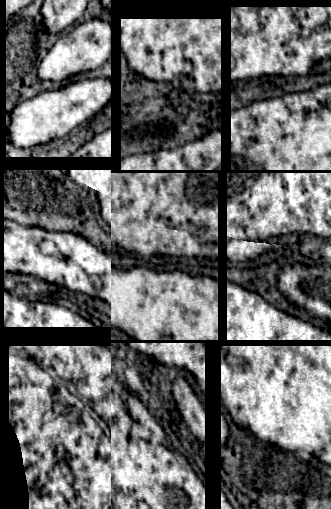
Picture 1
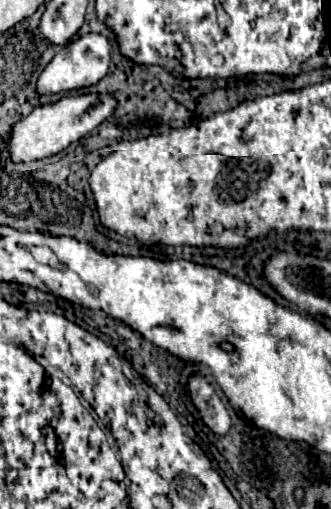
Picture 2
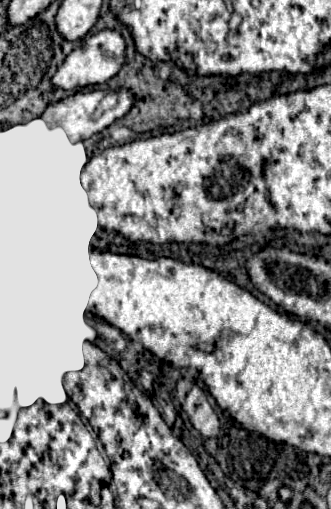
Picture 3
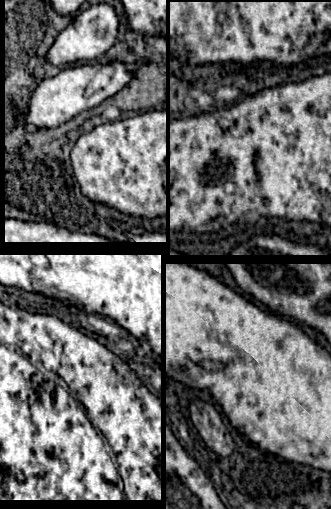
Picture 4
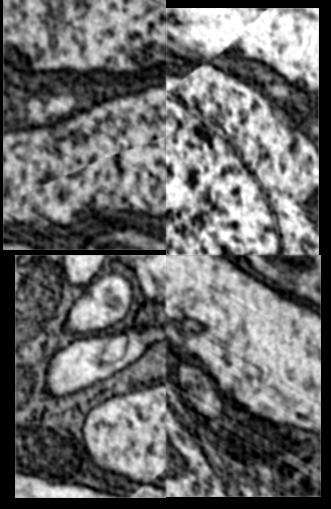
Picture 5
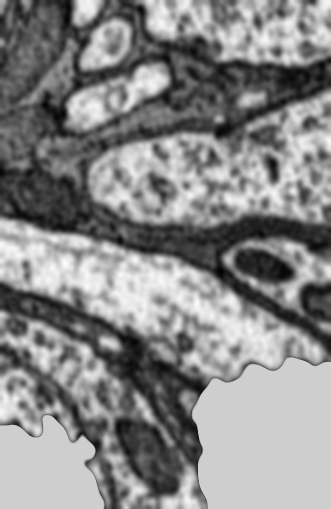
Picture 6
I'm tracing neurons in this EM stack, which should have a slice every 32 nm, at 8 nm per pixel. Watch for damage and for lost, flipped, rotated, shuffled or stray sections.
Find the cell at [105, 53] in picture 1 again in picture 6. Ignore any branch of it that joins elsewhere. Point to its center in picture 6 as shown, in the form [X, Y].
[109, 44]

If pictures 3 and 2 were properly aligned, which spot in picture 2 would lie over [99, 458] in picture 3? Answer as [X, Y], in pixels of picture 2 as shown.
[111, 457]

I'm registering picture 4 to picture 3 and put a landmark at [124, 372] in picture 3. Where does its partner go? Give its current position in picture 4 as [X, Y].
[133, 372]

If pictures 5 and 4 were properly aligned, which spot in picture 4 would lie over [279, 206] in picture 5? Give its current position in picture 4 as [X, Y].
[122, 460]

